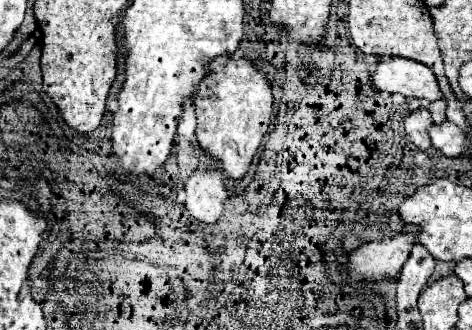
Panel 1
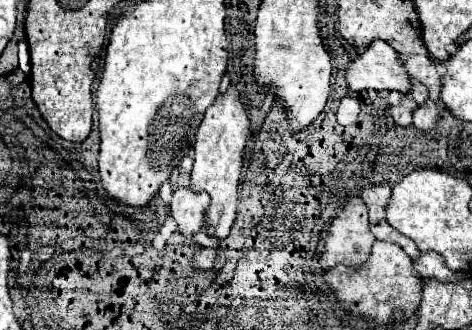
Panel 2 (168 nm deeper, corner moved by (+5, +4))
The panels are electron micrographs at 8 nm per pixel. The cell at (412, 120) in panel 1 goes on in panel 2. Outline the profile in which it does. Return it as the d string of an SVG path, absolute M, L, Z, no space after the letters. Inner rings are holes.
M407 93L407 95L401 97L401 103L399 103L399 105L395 105L395 107L389 109L389 113L391 113L391 117L395 119L397 125L407 127L407 125L411 125L411 111L413 111L415 107L417 107L417 103L415 103L415 101L411 99L411 95Z

